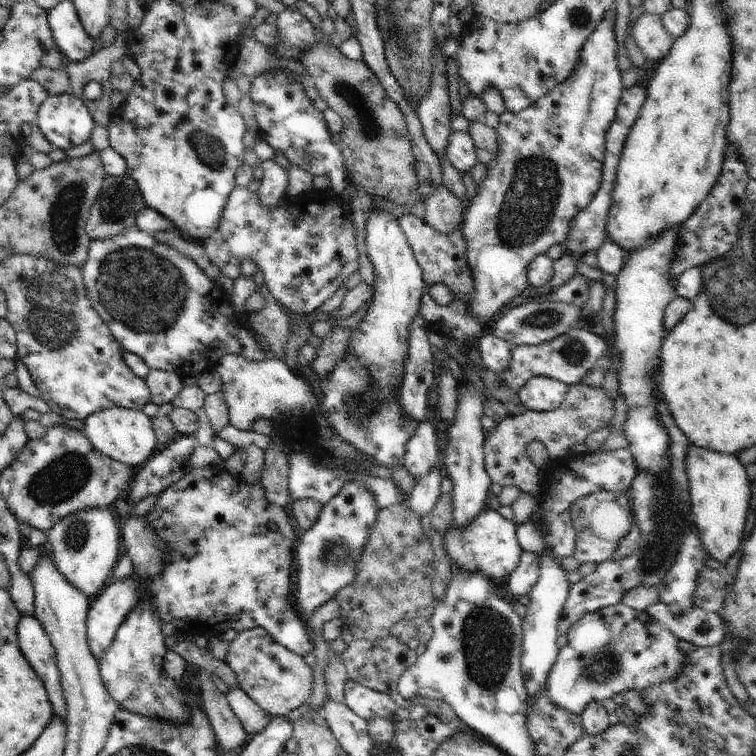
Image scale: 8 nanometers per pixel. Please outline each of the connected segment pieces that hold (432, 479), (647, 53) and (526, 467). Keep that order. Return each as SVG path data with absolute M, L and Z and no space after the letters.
M434 466L428 476L422 476L420 480L417 480L415 488L412 490L406 504L410 510L422 518L423 516L429 516L430 512L434 510L440 498L441 492L441 481L444 478L443 469L439 466Z
M644 13L629 33L636 40L644 56L653 61L660 61L670 54L675 39L670 36L663 26L663 16Z
M579 383L570 387L566 400L556 410L548 412L523 410L504 418L495 429L492 429L492 434L484 442L484 466L491 483L497 483L501 488L508 485L518 486L539 499L540 476L536 467L527 458L527 445L532 440L538 440L546 446L549 458L565 457L576 444L584 443L589 434L611 426L614 403L603 386L590 388L586 384Z

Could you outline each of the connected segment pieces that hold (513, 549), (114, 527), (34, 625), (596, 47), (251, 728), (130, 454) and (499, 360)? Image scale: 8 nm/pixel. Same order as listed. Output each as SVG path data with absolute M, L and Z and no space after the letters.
M485 507L466 528L451 527L444 534L444 548L455 572L480 573L489 578L506 578L517 566L522 548L516 537L513 520L507 520L492 508Z
M86 508L68 514L50 528L46 543L58 572L88 598L100 594L122 553L118 523L108 508Z
M23 616L17 626L17 637L23 656L42 680L49 695L53 716L66 721L67 705L61 686L61 673L57 666L56 651L48 633L35 616Z
M616 6L604 14L580 52L578 65L570 77L549 94L525 110L514 114L506 111L500 115L497 131L497 152L488 164L488 176L478 184L478 192L470 202L465 202L462 235L466 240L466 254L474 276L474 298L470 302L470 316L478 322L492 324L491 319L512 300L521 298L529 286L529 265L555 244L566 240L570 222L592 201L602 182L604 138L610 128L622 98L622 76L617 66L615 36Z
M239 687L230 689L225 695L230 709L242 724L244 731L254 737L263 732L272 721L270 714L258 707Z
M115 407L100 410L84 420L82 432L90 440L94 449L102 452L108 458L134 467L136 470L143 467L160 448L157 444L151 418L140 409Z
M486 331L476 343L476 348L481 354L482 364L486 369L492 370L497 375L508 372L514 345L497 338L491 331Z

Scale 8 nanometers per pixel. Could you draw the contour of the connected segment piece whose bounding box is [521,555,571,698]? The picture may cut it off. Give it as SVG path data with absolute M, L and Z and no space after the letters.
M540 555L541 556L541 573L540 573L540 578L539 581L534 585L534 588L531 590L531 592L528 594L528 596L531 598L530 602L527 604L528 606L528 611L525 617L523 618L523 623L522 623L522 630L523 630L523 653L521 656L521 669L522 669L522 674L524 675L525 678L525 685L527 688L527 693L529 694L529 697L536 697L540 696L540 694L544 693L545 686L547 683L547 678L550 672L550 669L552 666L554 666L554 663L556 662L558 653L559 653L559 646L557 645L557 638L558 638L558 619L561 617L561 614L563 612L563 604L566 602L567 599L567 594L569 593L569 588L570 588L570 583L566 580L566 572L563 567L560 565L556 565L550 558L558 558L558 557L550 557L549 555Z

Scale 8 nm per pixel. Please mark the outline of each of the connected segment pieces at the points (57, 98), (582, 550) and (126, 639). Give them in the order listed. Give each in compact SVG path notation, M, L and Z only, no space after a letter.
M70 92L48 96L35 122L54 149L62 151L90 141L97 126L88 108Z
M599 491L585 498L578 498L570 506L573 528L576 532L576 548L573 556L578 562L599 565L613 557L620 540L628 534L635 522L628 494Z
M149 593L136 609L132 609L126 620L120 625L112 644L106 649L99 662L99 674L106 691L120 709L148 719L164 720L173 723L173 726L176 727L177 724L187 722L188 716L190 716L189 706L185 703L185 694L181 689L181 684L169 678L163 670L168 649L162 632L163 622L153 607L151 594Z

